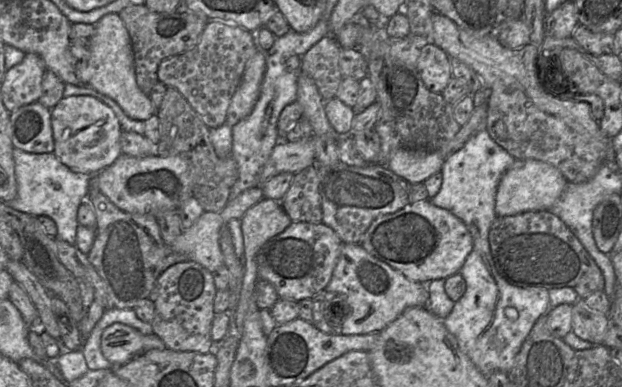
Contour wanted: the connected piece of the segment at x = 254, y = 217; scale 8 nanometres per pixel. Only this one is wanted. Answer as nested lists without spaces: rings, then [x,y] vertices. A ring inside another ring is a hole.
[[[262,198],[258,203],[250,207],[242,216],[240,221],[244,240],[244,277],[238,304],[235,310],[232,312],[235,323],[235,334],[237,335],[238,341],[241,336],[244,319],[249,310],[252,311],[253,309],[254,291],[256,284],[259,281],[257,265],[255,261],[256,254],[266,242],[283,232],[292,223],[291,219],[280,205],[280,202],[265,198]]]

